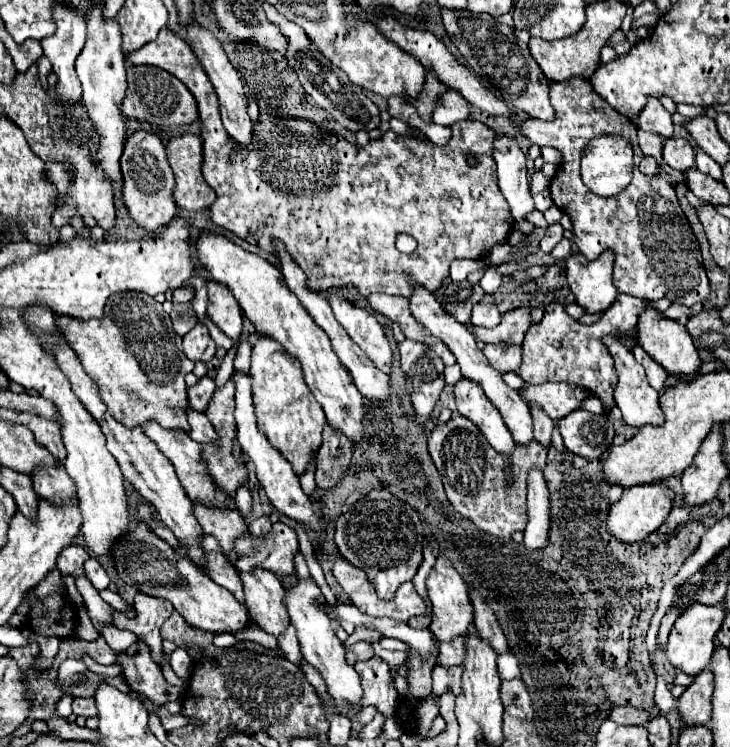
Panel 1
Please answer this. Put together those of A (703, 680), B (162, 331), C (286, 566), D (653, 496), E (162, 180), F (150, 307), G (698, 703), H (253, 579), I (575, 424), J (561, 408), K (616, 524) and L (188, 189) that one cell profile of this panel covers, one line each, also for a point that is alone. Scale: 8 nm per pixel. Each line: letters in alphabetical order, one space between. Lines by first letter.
A G
B F
C
D K
E
H
I
J
L

